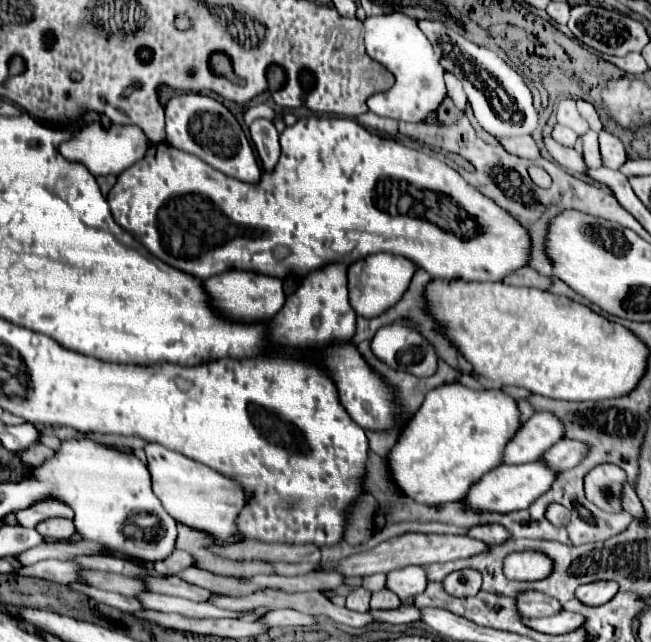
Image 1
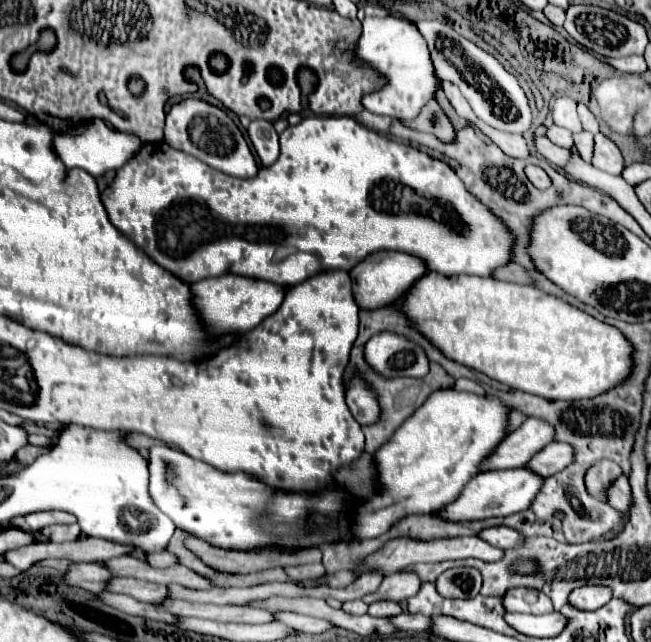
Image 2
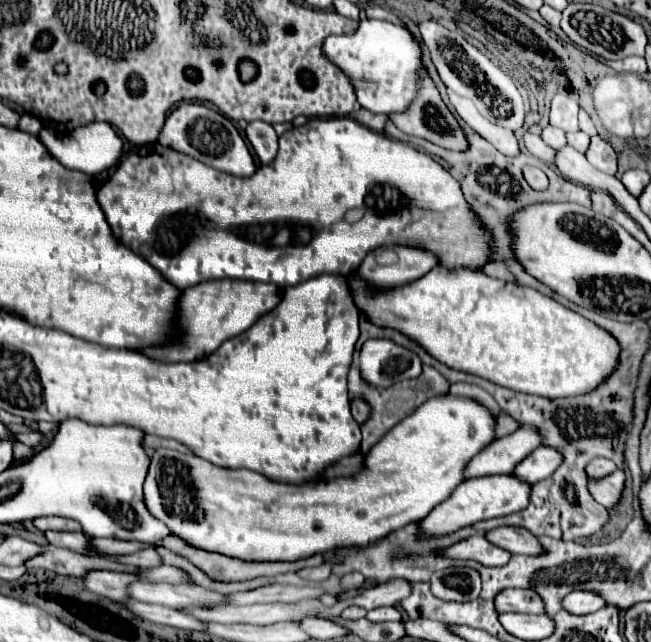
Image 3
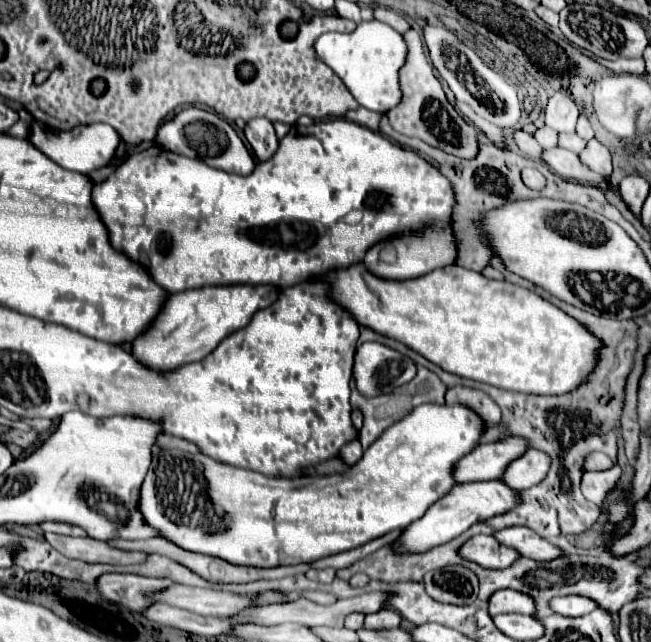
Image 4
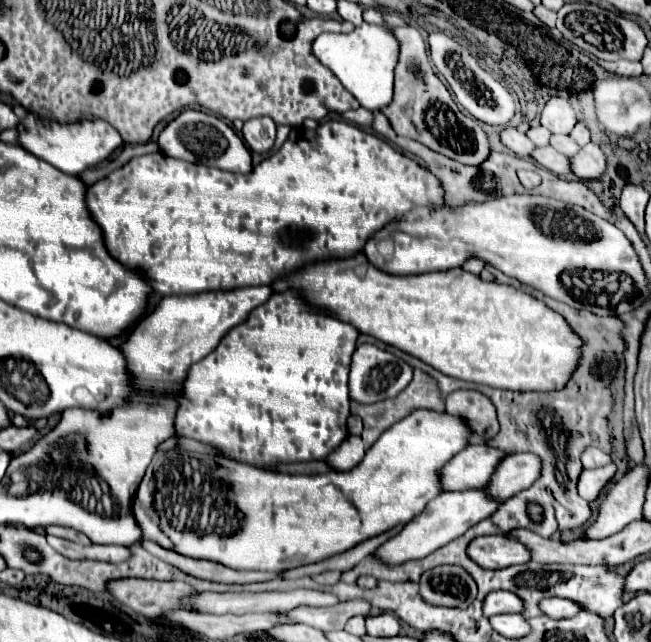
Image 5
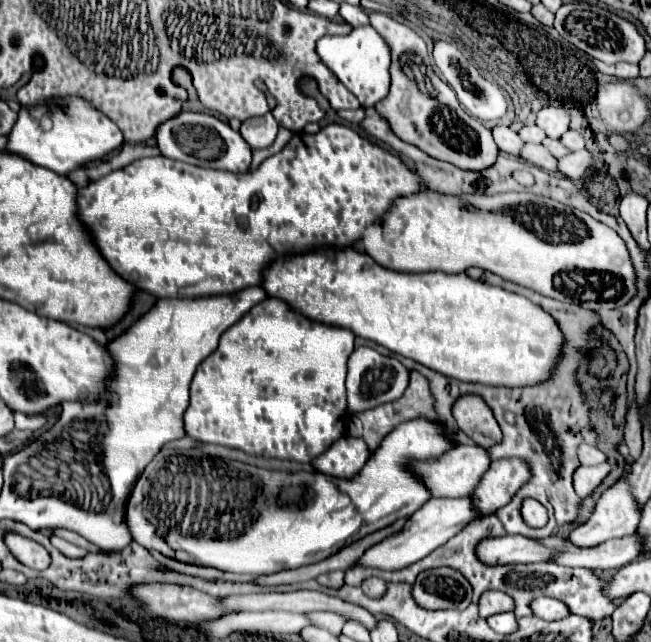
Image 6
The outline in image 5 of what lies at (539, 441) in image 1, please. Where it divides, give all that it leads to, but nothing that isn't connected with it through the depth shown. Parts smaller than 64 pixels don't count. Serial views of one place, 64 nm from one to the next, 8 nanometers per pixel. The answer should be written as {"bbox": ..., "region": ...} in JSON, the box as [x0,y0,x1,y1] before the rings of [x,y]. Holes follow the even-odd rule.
{"bbox":[440,444,506,492],"region":[[[488,444],[466,446],[442,468],[444,470],[440,472],[442,486],[446,492],[482,488],[488,484],[488,480],[496,472],[496,466],[504,458],[506,458],[504,450],[492,448]]]}

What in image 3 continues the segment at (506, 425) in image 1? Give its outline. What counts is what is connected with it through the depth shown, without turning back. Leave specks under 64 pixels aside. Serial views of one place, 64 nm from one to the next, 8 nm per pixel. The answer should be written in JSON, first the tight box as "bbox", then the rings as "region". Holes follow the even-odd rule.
{"bbox":[144,396,496,560],"region":[[[436,396],[426,400],[420,408],[416,408],[416,412],[412,412],[410,416],[406,416],[400,424],[396,424],[396,428],[392,428],[392,432],[388,432],[388,436],[384,436],[384,440],[380,440],[380,444],[376,444],[376,448],[372,448],[366,454],[366,468],[350,478],[336,478],[336,480],[318,480],[318,482],[308,482],[308,484],[282,484],[282,482],[274,482],[268,480],[262,474],[256,474],[252,470],[228,470],[228,468],[220,468],[214,466],[206,460],[200,460],[198,456],[190,454],[190,452],[178,452],[178,450],[168,450],[168,448],[158,448],[152,456],[152,464],[150,464],[150,472],[146,476],[146,484],[144,484],[144,498],[146,498],[146,506],[148,510],[160,518],[162,522],[168,524],[168,528],[172,530],[174,536],[184,538],[188,544],[196,546],[196,548],[204,548],[204,550],[212,550],[212,552],[220,552],[232,558],[242,558],[242,560],[300,560],[312,554],[322,554],[326,550],[332,548],[342,548],[342,546],[364,546],[368,542],[374,542],[386,534],[390,534],[392,530],[398,530],[410,522],[418,522],[424,516],[428,516],[428,512],[432,512],[432,508],[436,508],[436,504],[444,502],[454,488],[458,488],[464,482],[464,470],[468,466],[468,462],[482,452],[486,446],[490,446],[496,440],[496,416],[492,416],[492,412],[488,412],[488,408],[476,404],[474,400],[468,400],[464,396]]]}

